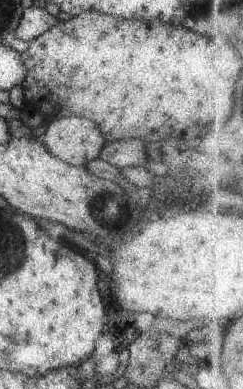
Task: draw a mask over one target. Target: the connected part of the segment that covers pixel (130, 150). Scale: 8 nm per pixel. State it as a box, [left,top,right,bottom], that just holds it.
[99,139,149,170]

